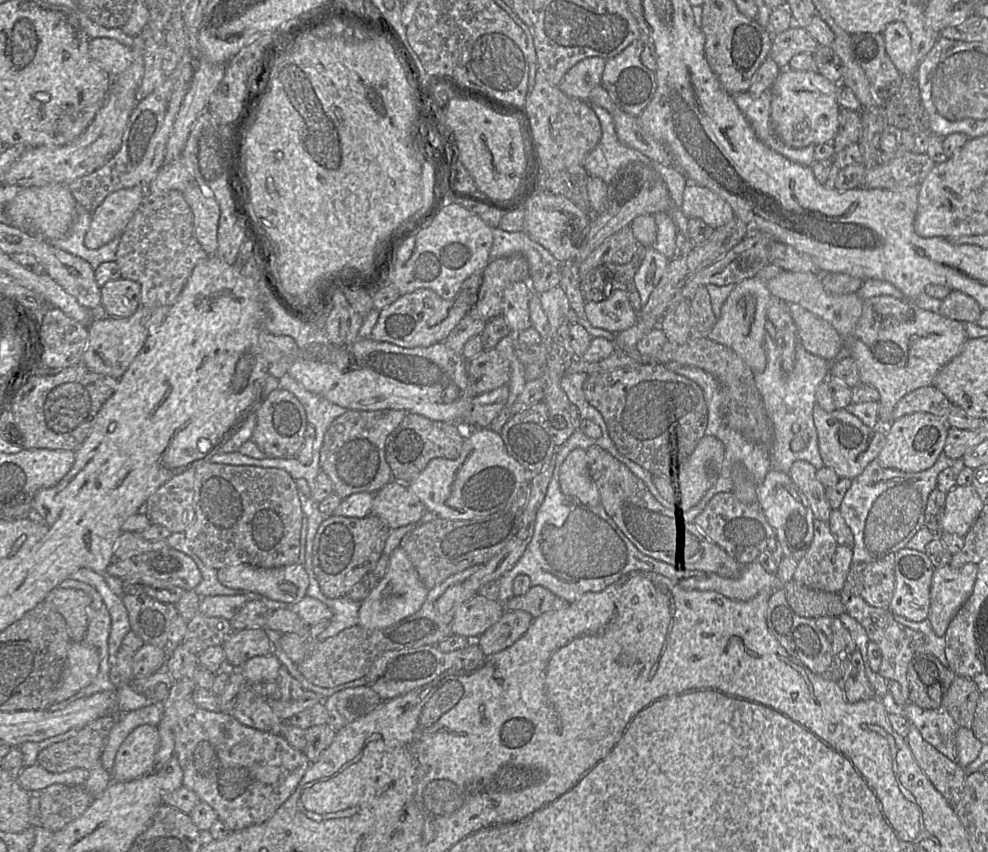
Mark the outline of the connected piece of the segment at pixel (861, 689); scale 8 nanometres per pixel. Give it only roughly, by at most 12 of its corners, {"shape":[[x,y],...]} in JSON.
{"shape":[[856,647],[841,680],[844,698],[856,703],[876,698]]}

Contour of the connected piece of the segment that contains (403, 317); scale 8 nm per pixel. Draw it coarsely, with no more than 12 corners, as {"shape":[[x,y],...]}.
{"shape":[[482,272],[450,300],[420,288],[380,310],[370,339],[443,342],[477,300]]}

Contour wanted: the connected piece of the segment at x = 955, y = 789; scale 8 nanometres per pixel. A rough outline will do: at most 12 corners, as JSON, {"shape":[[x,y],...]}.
{"shape":[[913,724],[906,741],[918,765],[953,808],[965,769],[926,742]]}

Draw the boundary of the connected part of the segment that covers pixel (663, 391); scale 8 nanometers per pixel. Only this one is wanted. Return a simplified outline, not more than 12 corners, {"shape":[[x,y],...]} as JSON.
{"shape":[[663,364],[589,375],[617,451],[653,476],[705,436],[703,390]]}

